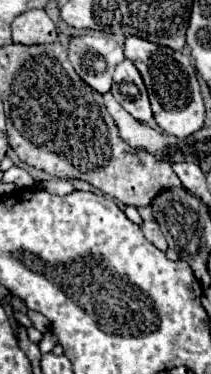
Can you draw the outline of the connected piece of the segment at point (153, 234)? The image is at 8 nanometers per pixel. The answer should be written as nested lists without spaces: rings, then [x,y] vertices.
[[[149,220],[149,222],[145,222],[143,224],[143,234],[145,234],[145,238],[151,242],[151,244],[155,244],[159,250],[167,250],[167,242],[165,242],[165,236],[161,234],[161,230],[159,230],[159,224],[155,222],[155,220]]]

